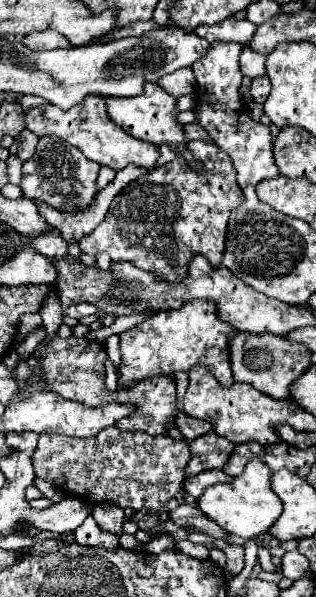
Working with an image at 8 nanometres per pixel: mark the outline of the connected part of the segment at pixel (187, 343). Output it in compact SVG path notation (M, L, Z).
M206 299L188 301L180 309L154 313L138 327L120 335L122 365L118 371L118 381L122 387L128 387L154 375L174 375L178 371L188 371L194 365L204 365L216 375L220 385L230 387L234 379L228 343L234 333L236 331L228 323L216 319L216 307L212 307L212 303Z

